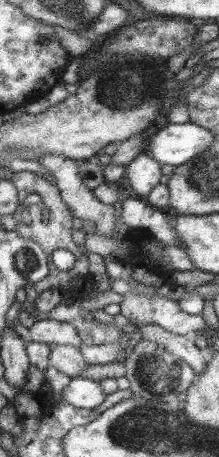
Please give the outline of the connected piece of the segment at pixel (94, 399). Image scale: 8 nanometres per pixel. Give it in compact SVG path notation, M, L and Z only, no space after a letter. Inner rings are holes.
M80 376L70 380L68 386L63 388L61 396L70 405L86 410L96 408L105 398L96 381L90 381Z

